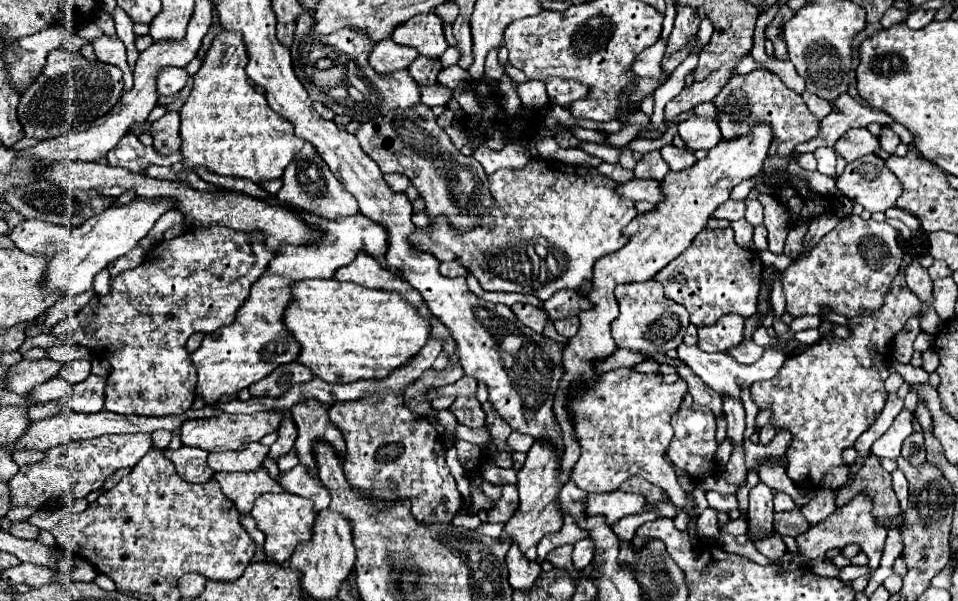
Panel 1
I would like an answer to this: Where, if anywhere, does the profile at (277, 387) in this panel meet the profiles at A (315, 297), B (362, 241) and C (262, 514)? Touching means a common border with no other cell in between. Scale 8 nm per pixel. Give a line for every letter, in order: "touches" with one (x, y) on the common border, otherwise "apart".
A: touches (306, 366)
B: touches (271, 372)
C: apart

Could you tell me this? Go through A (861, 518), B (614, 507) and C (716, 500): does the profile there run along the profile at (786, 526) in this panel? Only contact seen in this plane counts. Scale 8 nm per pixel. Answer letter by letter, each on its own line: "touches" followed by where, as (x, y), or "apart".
A: touches (803, 531)
B: apart
C: apart

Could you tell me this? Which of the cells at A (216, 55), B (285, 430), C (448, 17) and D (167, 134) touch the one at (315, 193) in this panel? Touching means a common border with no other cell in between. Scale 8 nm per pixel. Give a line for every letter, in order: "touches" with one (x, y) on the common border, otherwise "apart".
A: touches (292, 160)
B: apart
C: apart
D: apart

